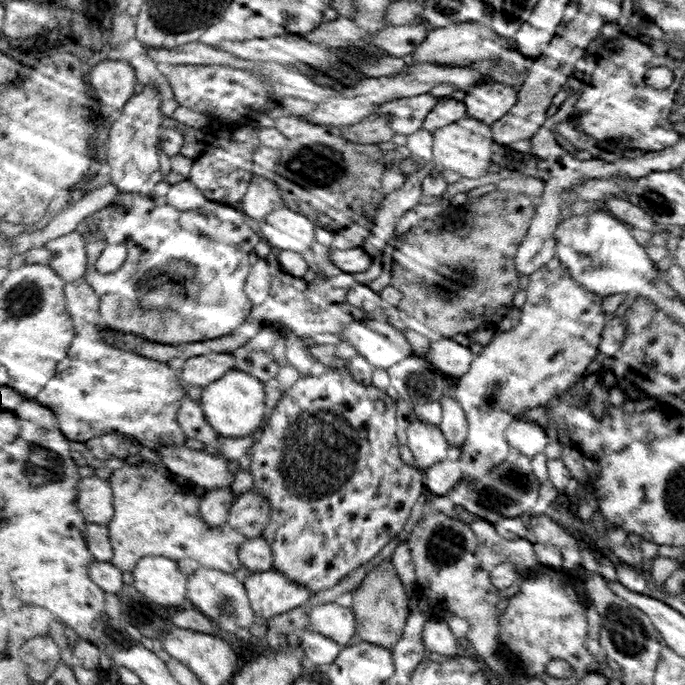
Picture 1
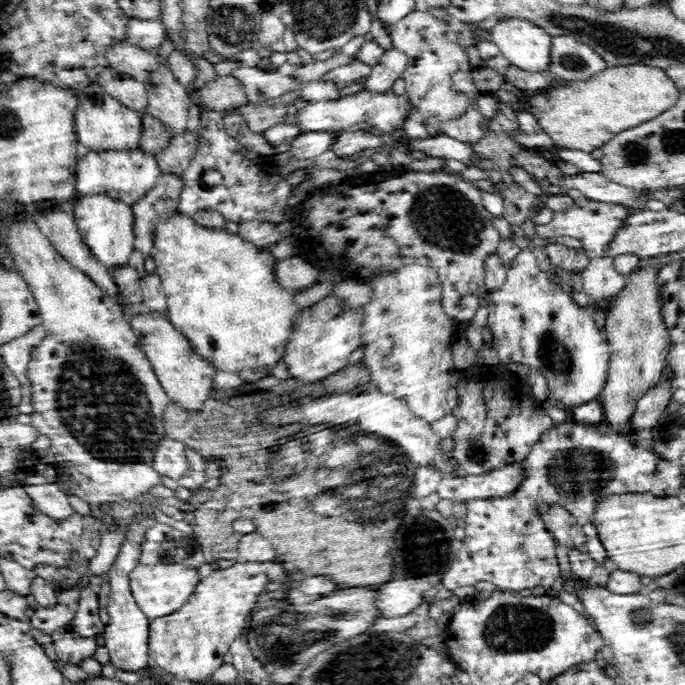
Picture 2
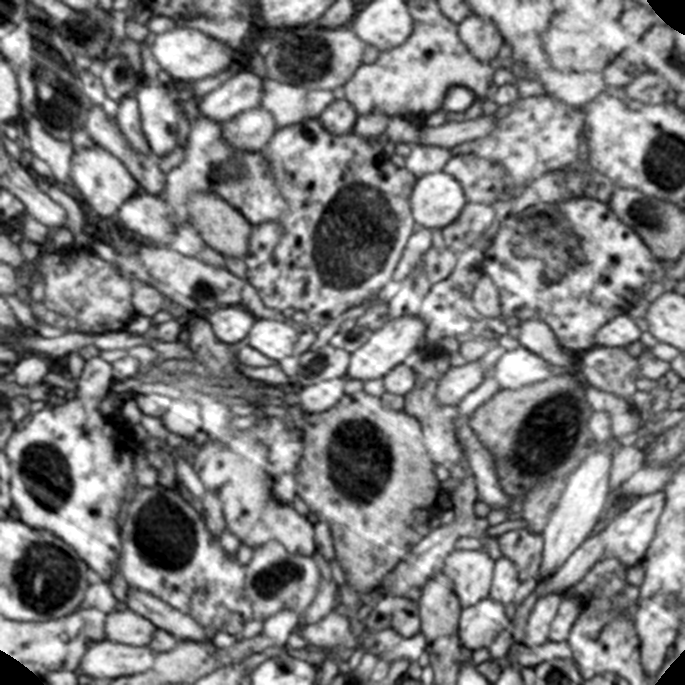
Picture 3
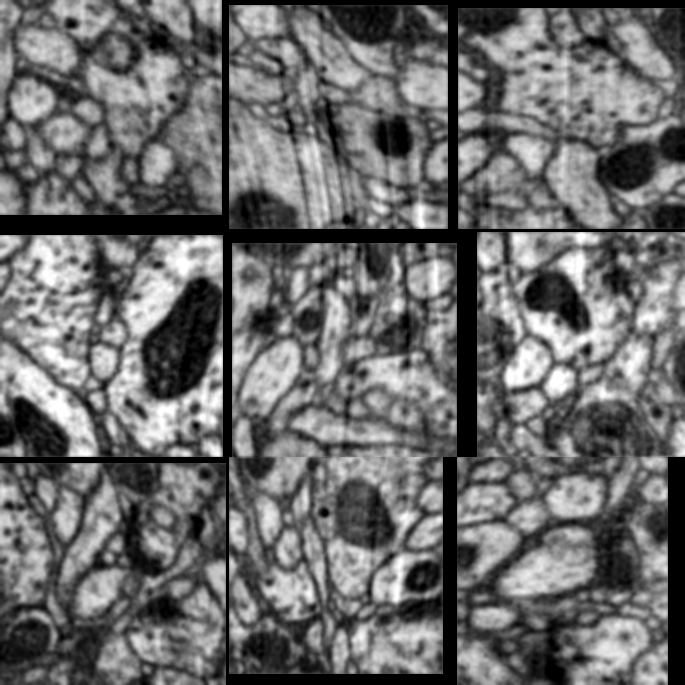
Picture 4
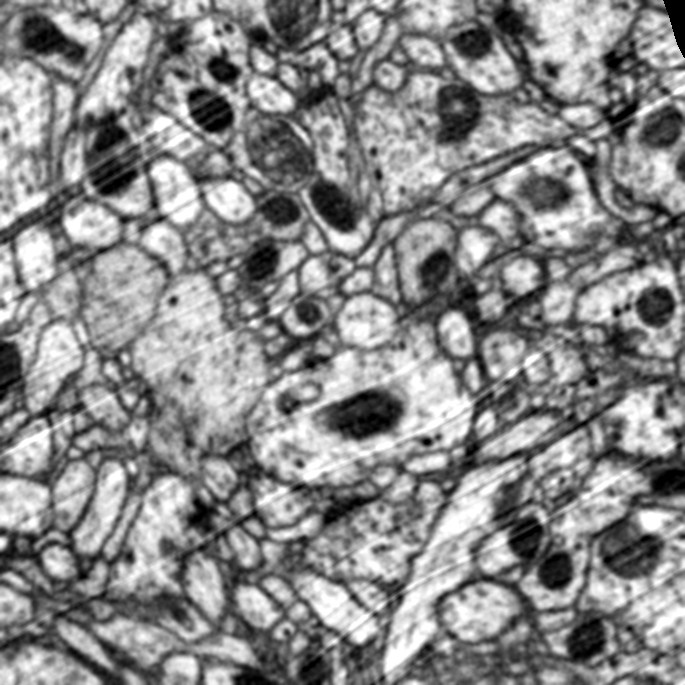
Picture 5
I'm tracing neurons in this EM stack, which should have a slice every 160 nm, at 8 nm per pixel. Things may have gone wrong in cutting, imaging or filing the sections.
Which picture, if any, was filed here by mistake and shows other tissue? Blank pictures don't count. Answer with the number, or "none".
2

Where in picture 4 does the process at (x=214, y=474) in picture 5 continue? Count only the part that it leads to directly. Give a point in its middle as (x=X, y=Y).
(x=158, y=161)

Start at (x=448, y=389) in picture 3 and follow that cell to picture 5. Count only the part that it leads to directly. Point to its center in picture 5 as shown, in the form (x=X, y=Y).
(x=178, y=192)

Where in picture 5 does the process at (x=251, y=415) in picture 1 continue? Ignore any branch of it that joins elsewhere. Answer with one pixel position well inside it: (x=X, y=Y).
(x=267, y=95)

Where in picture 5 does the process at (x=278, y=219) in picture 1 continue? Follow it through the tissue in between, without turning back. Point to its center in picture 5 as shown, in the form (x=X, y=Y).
(x=87, y=226)

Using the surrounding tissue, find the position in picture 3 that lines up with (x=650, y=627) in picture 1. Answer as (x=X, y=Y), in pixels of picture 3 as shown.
(x=1, y=349)

